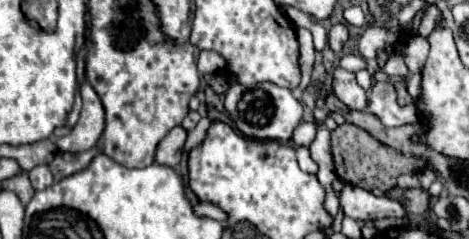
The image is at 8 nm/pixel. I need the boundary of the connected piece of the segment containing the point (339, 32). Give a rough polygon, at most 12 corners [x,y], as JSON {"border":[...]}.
{"border":[[338,22],[328,32],[328,46],[340,52],[348,26]]}

